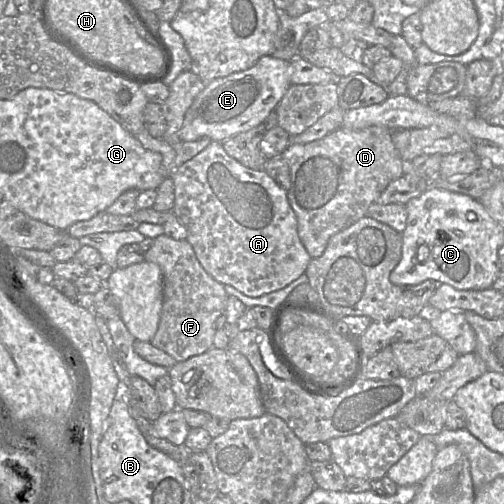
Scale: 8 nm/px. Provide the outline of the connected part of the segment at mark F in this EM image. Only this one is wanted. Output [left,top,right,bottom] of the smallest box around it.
[145,234,229,362]

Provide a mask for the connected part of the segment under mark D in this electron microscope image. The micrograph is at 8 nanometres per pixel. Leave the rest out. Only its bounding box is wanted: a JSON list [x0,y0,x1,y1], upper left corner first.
[283,126,407,258]

